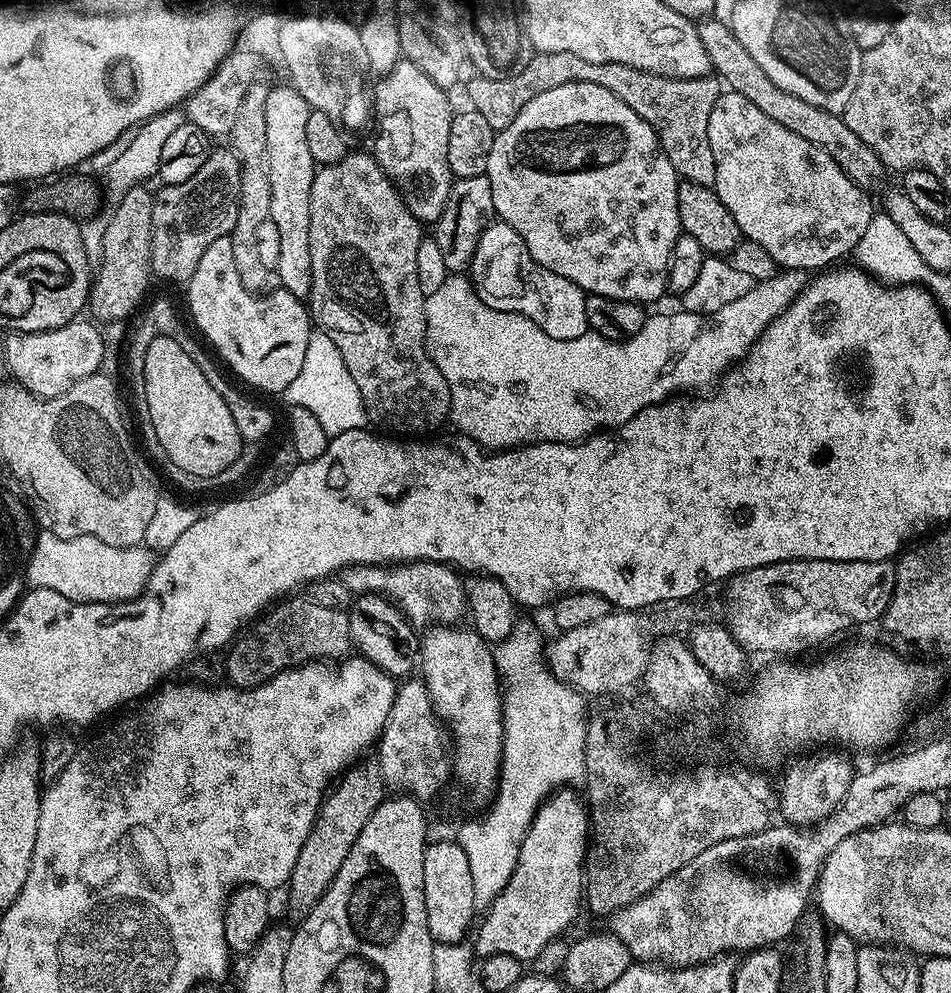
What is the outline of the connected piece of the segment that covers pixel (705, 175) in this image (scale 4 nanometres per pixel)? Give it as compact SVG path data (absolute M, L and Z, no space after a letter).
M536 52L530 62L510 78L486 78L479 74L473 77L468 84L471 111L482 114L494 130L510 126L522 106L526 106L530 98L546 94L546 90L566 86L566 82L594 82L594 86L610 90L614 98L622 98L638 118L650 122L660 149L670 158L670 166L674 166L681 181L707 188L716 183L714 150L710 150L710 113L714 111L714 102L718 102L722 84L715 75L666 78L646 70L634 70L634 66L622 66L622 62L586 62L586 58L577 58L575 54Z

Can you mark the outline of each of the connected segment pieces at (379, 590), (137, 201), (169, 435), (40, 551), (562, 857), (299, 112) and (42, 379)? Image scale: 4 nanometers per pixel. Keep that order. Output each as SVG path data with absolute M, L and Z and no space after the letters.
M413 560L407 564L391 566L358 564L345 567L342 579L354 594L379 594L388 597L417 630L460 622L466 616L464 580L458 575L457 569L446 564L435 564L429 560Z
M133 186L126 190L123 198L115 201L113 208L116 209L108 216L106 235L102 238L102 254L98 261L100 269L95 269L88 293L90 312L92 308L91 315L97 321L126 319L143 302L148 292L148 276L153 275L150 242L154 196L146 189L144 186Z
M155 337L154 342L150 343L150 348L146 350L144 378L142 402L149 408L149 421L153 424L167 463L183 468L188 474L207 477L222 474L222 470L241 459L242 441L238 426L234 426L230 406L222 402L222 394L210 386L209 380L198 370L197 363L172 338Z
M41 531L32 548L26 580L33 588L58 590L58 594L79 604L113 605L133 600L144 591L153 563L153 553L144 546L110 546L93 536L63 540L52 532Z
M557 790L541 804L533 818L532 824L528 828L528 832L524 835L524 841L520 843L518 850L518 858L514 866L514 874L506 882L506 886L493 898L491 904L487 905L484 921L480 924L480 933L476 936L476 952L477 957L497 956L498 954L506 954L518 958L521 962L530 962L538 954L538 950L542 950L542 946L546 946L546 942L561 939L565 935L564 931L571 926L576 920L576 915L580 912L580 904L582 908L582 893L586 888L586 853L590 843L590 817L583 799L580 800L575 796L572 790Z
M287 83L284 84L278 85L277 88L275 86L269 87L266 94L266 166L268 167L268 177L270 178L270 214L268 215L268 219L271 227L276 227L276 236L280 239L276 244L276 260L274 259L274 267L280 279L280 287L295 296L308 298L312 294L312 267L310 266L310 186L316 177L318 165L314 162L314 158L310 158L310 149L306 143L306 118L310 118L313 109L309 108L306 98L302 98L302 94L298 94L296 88L289 86Z
M77 318L66 326L58 326L45 332L13 332L5 335L4 360L15 383L27 392L49 400L74 386L87 376L101 371L104 360L104 338L91 319Z

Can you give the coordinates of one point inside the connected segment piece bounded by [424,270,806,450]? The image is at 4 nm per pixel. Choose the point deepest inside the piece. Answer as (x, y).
(511, 384)

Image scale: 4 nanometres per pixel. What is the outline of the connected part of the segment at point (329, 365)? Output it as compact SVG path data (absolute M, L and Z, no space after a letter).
M319 330L313 331L306 346L306 362L302 362L302 370L298 377L290 382L290 386L282 394L282 400L285 400L288 406L310 410L329 437L345 433L346 430L363 428L368 420L358 386L346 369L338 346L335 346L326 332Z

